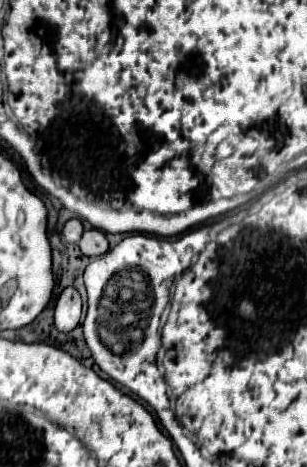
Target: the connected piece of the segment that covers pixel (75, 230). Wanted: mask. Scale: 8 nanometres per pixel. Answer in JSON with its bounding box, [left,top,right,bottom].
[62,218,84,244]

